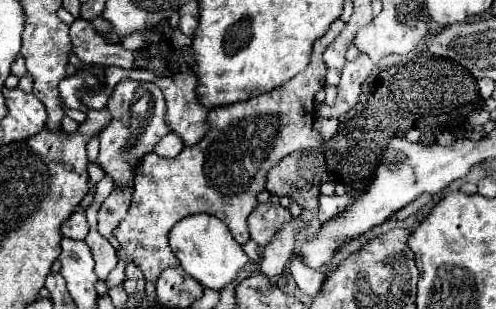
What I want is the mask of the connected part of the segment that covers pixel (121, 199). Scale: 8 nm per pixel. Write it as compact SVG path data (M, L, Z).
M115 188L111 196L101 204L99 208L99 234L103 238L111 238L113 230L119 226L119 222L125 218L129 202L131 202L133 188Z

